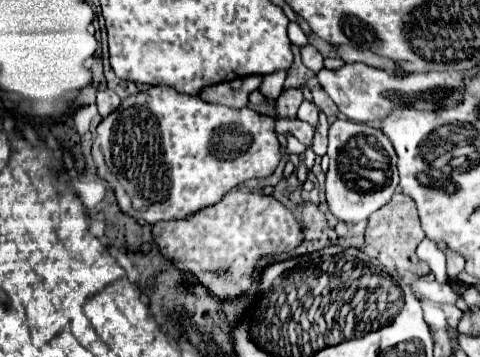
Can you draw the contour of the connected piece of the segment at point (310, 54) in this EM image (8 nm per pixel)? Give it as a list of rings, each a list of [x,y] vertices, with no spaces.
[[[310,44],[302,48],[302,62],[304,62],[312,72],[318,72],[318,70],[324,68],[324,58],[322,58],[322,54],[320,54],[314,46],[310,46]]]

